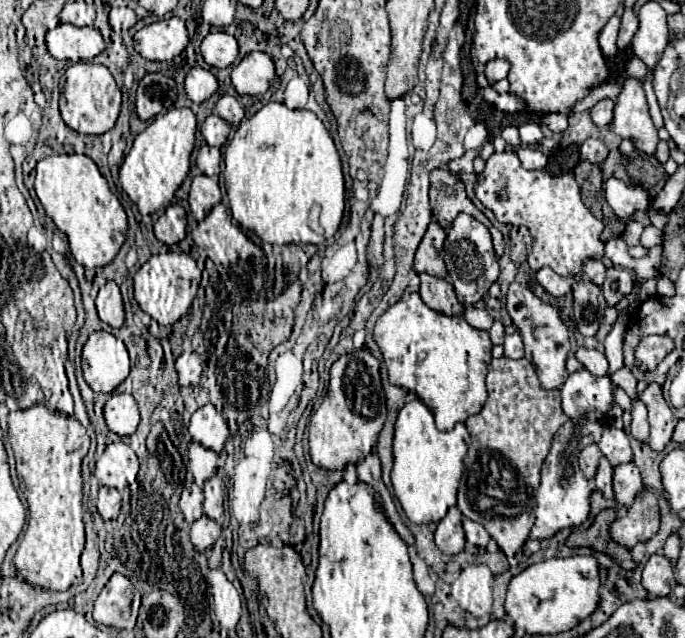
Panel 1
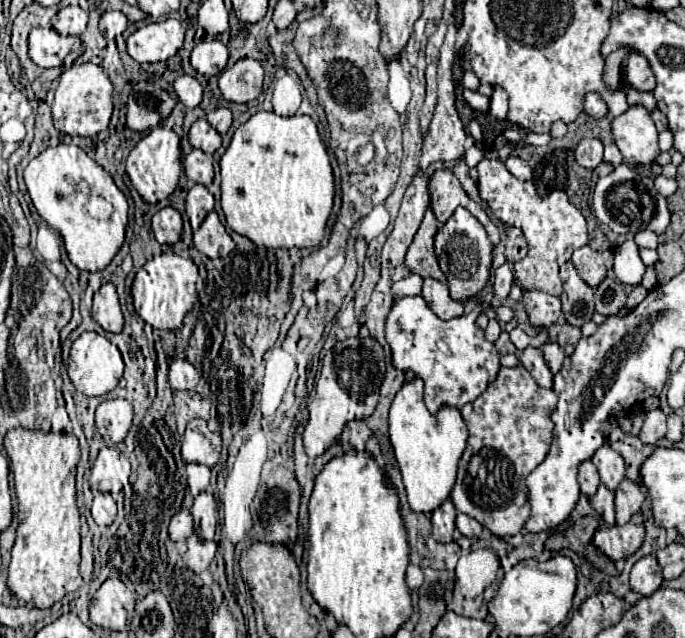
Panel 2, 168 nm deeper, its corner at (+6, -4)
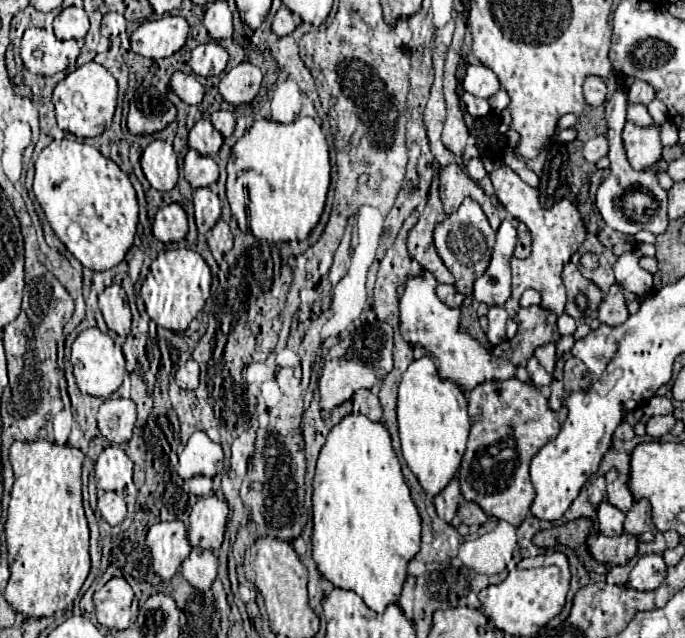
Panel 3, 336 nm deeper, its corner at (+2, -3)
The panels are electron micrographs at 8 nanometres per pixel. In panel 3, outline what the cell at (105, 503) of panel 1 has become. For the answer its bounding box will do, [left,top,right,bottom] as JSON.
[98,492,126,526]

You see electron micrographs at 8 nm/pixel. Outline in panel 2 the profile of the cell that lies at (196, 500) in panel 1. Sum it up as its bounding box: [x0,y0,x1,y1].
[168,511,194,543]

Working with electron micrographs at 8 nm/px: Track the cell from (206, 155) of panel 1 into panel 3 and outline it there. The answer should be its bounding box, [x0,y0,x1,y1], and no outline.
[184,150,218,188]

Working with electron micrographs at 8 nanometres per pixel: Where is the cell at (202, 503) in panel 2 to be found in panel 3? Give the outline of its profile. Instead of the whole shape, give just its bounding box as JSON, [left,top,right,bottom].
[188,496,228,548]

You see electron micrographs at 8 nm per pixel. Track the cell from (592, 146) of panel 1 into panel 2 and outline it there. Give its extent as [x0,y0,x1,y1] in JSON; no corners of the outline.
[576,139,602,169]

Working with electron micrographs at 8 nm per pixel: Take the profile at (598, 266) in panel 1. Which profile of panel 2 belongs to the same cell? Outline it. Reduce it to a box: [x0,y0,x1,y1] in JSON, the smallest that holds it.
[572,245,614,289]

